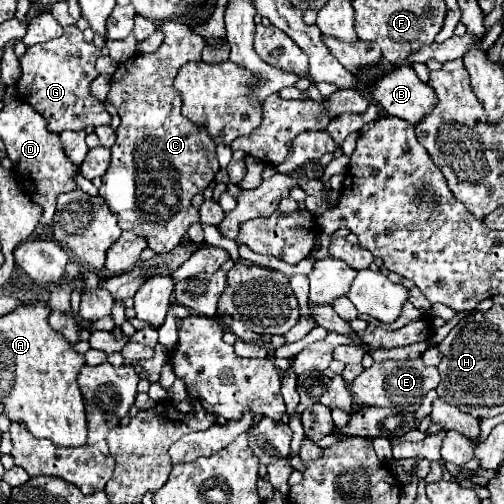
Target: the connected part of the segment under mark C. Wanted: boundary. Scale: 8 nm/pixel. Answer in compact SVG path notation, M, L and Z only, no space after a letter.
M184 20L164 22L158 30L164 34L160 50L132 56L118 66L110 80L108 100L116 106L122 122L116 130L110 168L100 186L100 196L118 216L118 226L146 238L148 248L156 254L170 252L180 244L190 224L200 220L192 198L204 192L220 170L212 136L180 114L182 98L174 88L176 72L186 62L200 60L204 38L194 34Z

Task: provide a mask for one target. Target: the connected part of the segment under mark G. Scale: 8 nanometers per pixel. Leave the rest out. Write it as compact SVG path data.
M76 26L64 28L64 34L56 40L30 46L20 58L22 76L16 82L18 98L36 108L48 122L48 130L60 134L64 130L84 130L86 126L110 124L102 100L92 96L90 84L98 76L94 62L100 56L100 48L86 42Z

